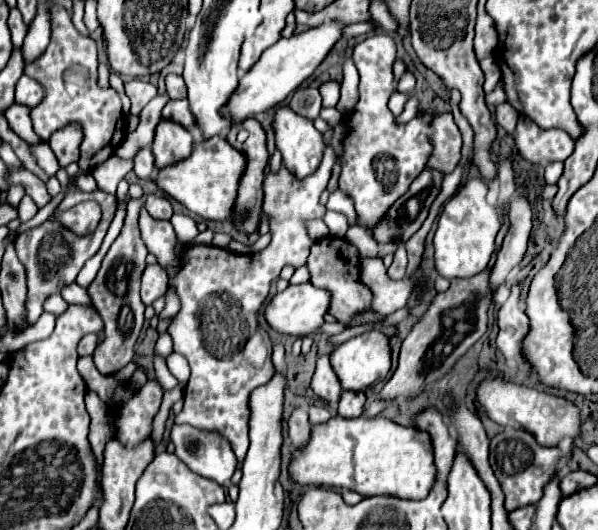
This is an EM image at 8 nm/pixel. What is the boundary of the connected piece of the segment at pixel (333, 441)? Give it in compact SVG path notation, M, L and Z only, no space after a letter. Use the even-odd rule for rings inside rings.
M330 418L326 424L312 426L312 438L308 446L298 452L290 464L290 476L300 484L334 486L354 490L362 496L394 496L402 500L422 500L430 494L436 482L432 438L424 430L414 426L400 426L386 418Z

